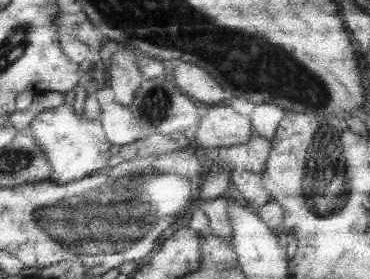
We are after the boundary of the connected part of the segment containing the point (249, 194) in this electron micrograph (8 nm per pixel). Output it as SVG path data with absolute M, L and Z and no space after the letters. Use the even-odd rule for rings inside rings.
M252 129L248 142L228 148L221 147L216 160L216 163L231 168L231 189L244 206L256 214L261 206L272 200L263 183L271 144L270 140L260 137Z

